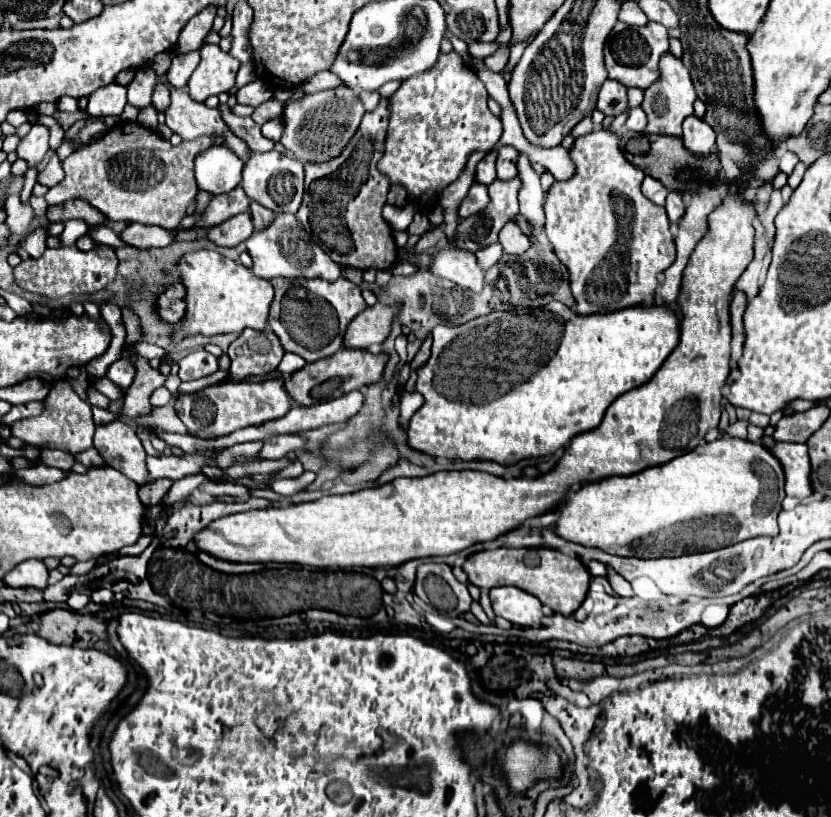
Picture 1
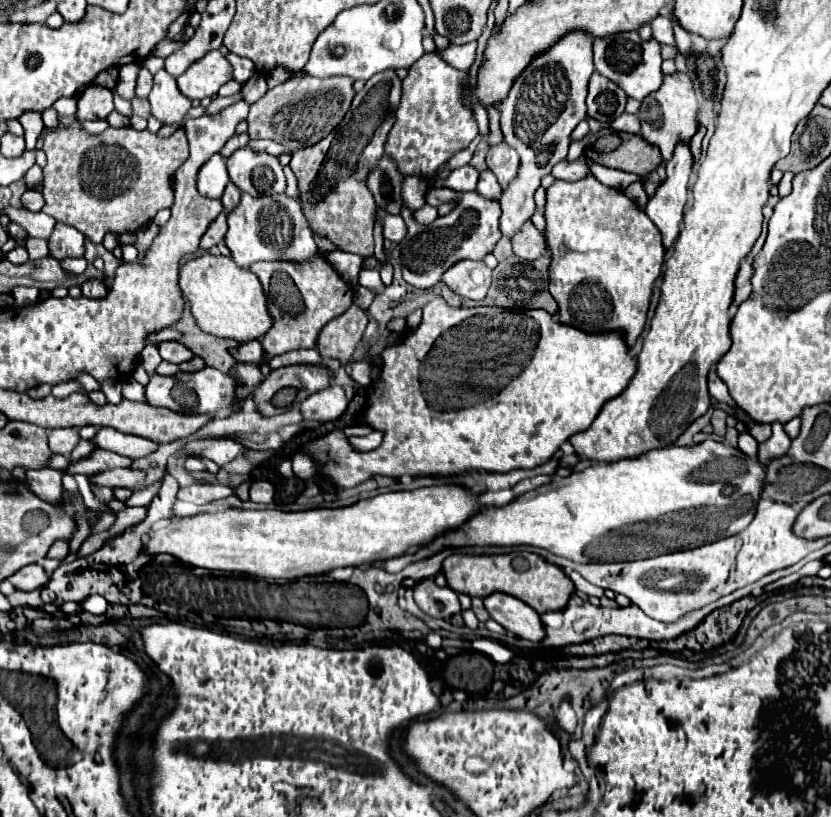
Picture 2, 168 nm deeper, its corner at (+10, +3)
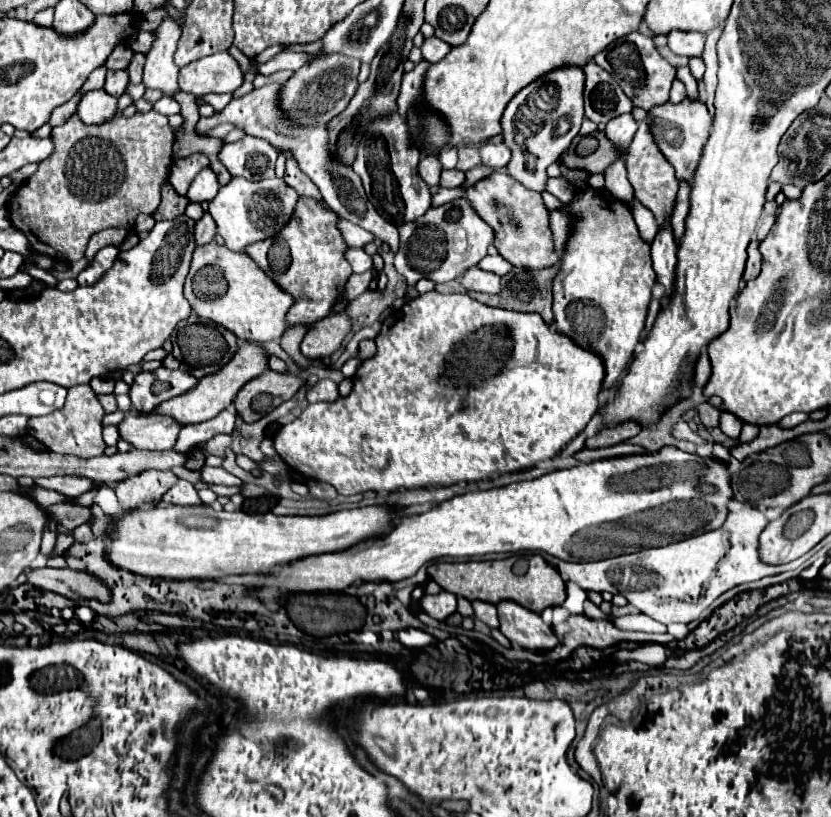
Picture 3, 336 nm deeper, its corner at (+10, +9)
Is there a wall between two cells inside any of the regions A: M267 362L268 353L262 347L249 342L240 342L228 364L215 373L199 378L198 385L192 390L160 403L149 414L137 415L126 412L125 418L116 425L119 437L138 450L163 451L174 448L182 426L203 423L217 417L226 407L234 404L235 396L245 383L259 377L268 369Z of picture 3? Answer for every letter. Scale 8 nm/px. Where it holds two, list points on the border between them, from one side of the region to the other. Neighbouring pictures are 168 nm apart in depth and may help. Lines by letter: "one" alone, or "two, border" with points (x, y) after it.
A: two, border (152, 412), (164, 413), (181, 426)

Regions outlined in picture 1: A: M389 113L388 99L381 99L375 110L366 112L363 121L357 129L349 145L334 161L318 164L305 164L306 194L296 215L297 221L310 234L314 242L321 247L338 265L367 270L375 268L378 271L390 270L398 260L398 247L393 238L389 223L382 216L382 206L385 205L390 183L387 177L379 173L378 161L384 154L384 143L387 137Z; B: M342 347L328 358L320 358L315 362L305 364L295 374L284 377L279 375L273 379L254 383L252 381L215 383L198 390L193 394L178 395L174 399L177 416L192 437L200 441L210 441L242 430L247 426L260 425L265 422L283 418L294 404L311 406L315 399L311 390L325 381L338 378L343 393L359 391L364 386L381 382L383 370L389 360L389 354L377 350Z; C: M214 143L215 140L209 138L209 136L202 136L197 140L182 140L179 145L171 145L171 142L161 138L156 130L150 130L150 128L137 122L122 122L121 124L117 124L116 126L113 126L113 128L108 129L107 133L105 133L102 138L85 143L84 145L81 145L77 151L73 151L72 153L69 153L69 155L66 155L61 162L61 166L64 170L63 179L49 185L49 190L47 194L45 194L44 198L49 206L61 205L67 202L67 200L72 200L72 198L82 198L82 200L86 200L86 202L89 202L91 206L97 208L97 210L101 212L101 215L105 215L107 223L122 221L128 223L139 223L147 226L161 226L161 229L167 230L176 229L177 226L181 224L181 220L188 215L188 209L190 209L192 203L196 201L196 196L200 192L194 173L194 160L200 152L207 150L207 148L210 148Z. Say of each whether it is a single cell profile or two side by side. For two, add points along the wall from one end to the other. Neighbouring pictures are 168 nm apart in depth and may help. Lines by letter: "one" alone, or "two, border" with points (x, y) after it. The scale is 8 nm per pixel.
A: one
B: two, border (286, 377), (284, 381), (286, 391), (295, 403)
C: one

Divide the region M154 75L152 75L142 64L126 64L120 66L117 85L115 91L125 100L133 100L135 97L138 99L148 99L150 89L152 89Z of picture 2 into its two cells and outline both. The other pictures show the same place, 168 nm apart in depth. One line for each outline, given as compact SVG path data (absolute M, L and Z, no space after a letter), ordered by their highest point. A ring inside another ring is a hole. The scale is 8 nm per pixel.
M126 64L120 66L117 85L115 91L125 100L133 100L135 96L135 86L138 75L138 64Z
M138 64L138 75L135 86L135 96L138 99L148 99L152 89L154 75L152 75L142 64Z

